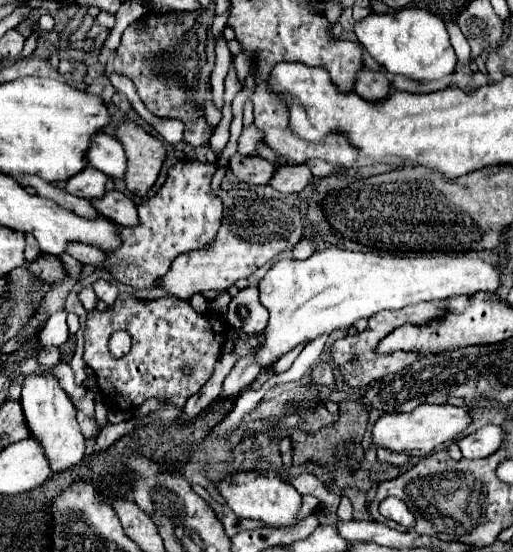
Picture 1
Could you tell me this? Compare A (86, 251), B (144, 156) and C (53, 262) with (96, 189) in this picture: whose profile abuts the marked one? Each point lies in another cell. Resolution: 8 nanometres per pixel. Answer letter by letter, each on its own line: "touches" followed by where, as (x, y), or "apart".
A: apart
B: apart
C: apart

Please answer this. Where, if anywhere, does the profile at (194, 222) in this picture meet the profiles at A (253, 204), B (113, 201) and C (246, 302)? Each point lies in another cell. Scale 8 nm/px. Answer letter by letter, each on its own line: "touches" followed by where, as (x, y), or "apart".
A: touches (199, 249)
B: touches (135, 225)
C: apart

